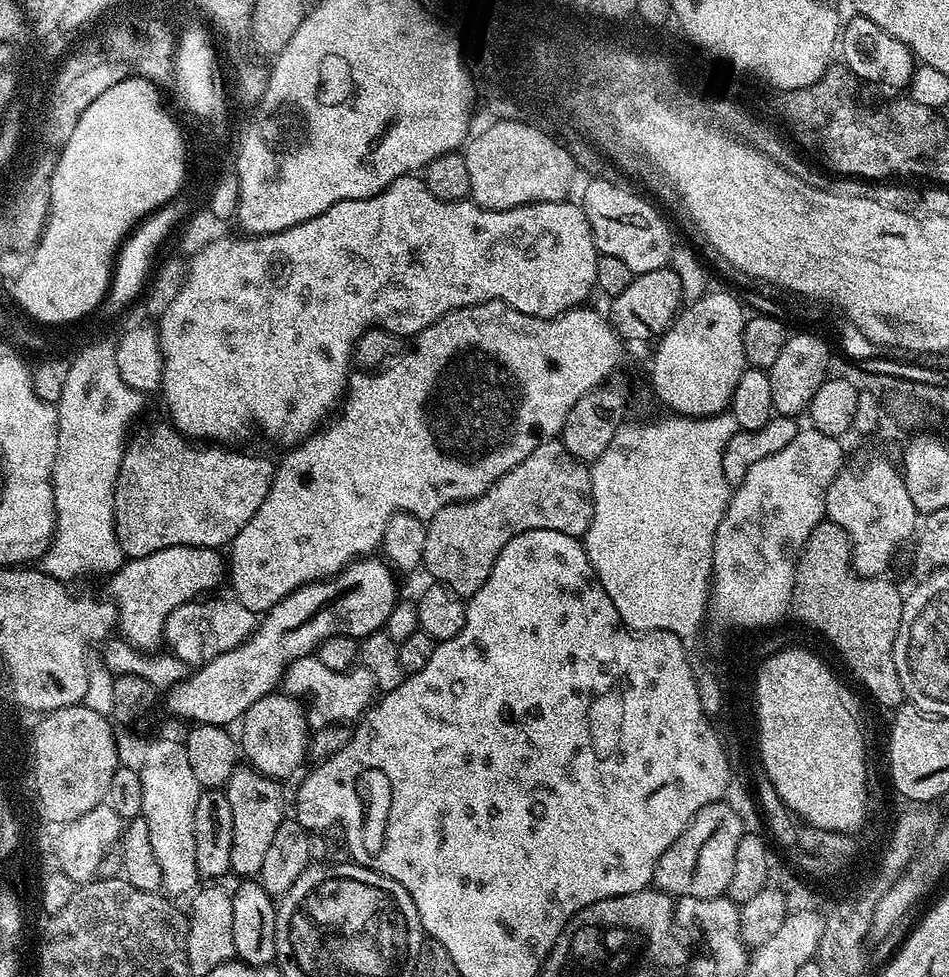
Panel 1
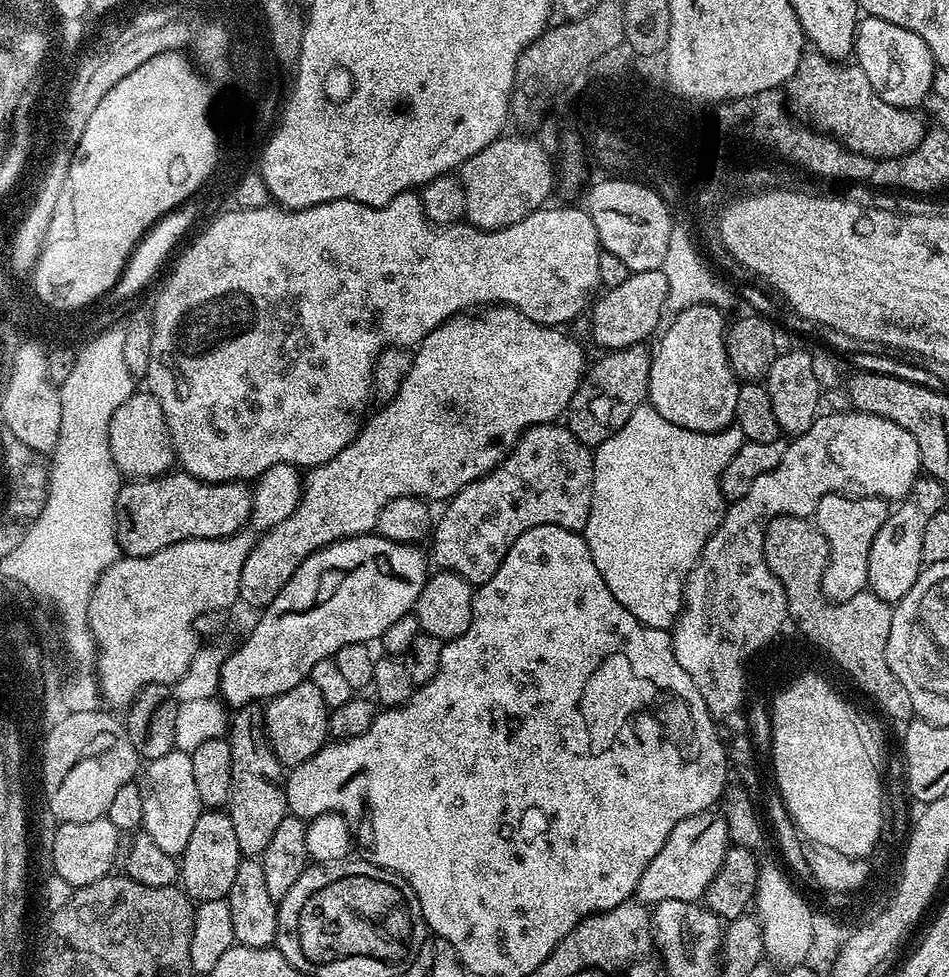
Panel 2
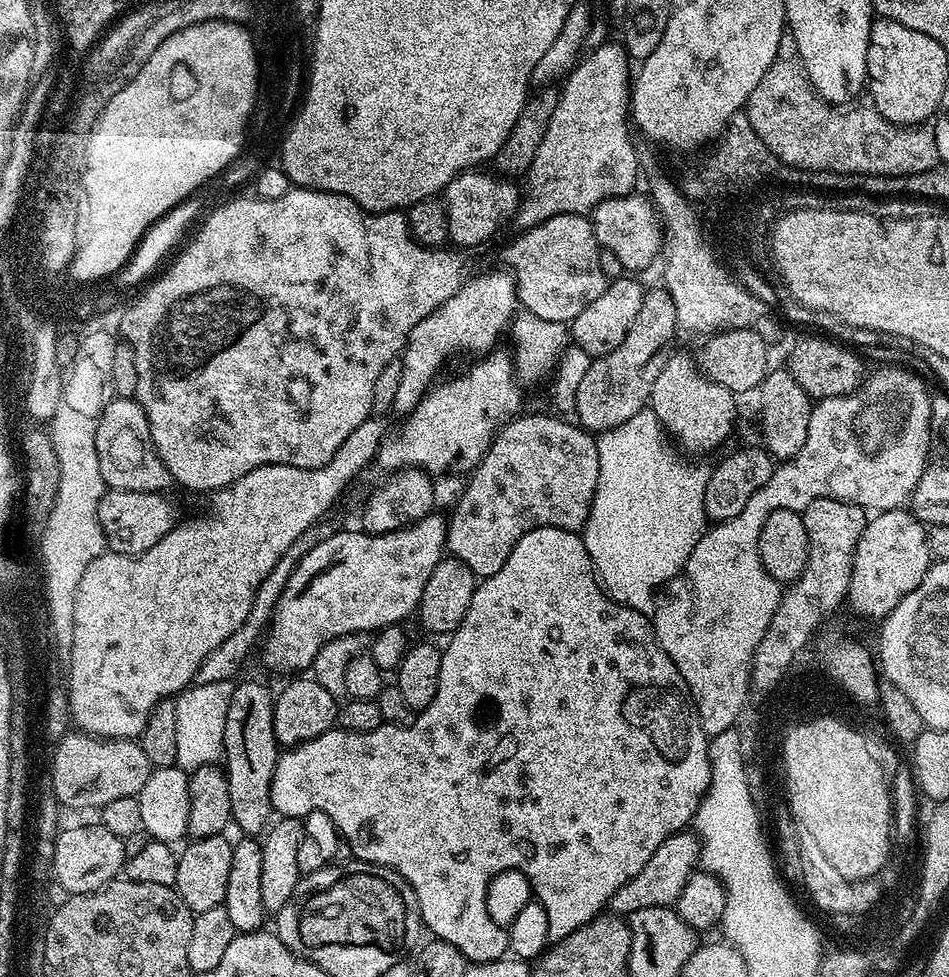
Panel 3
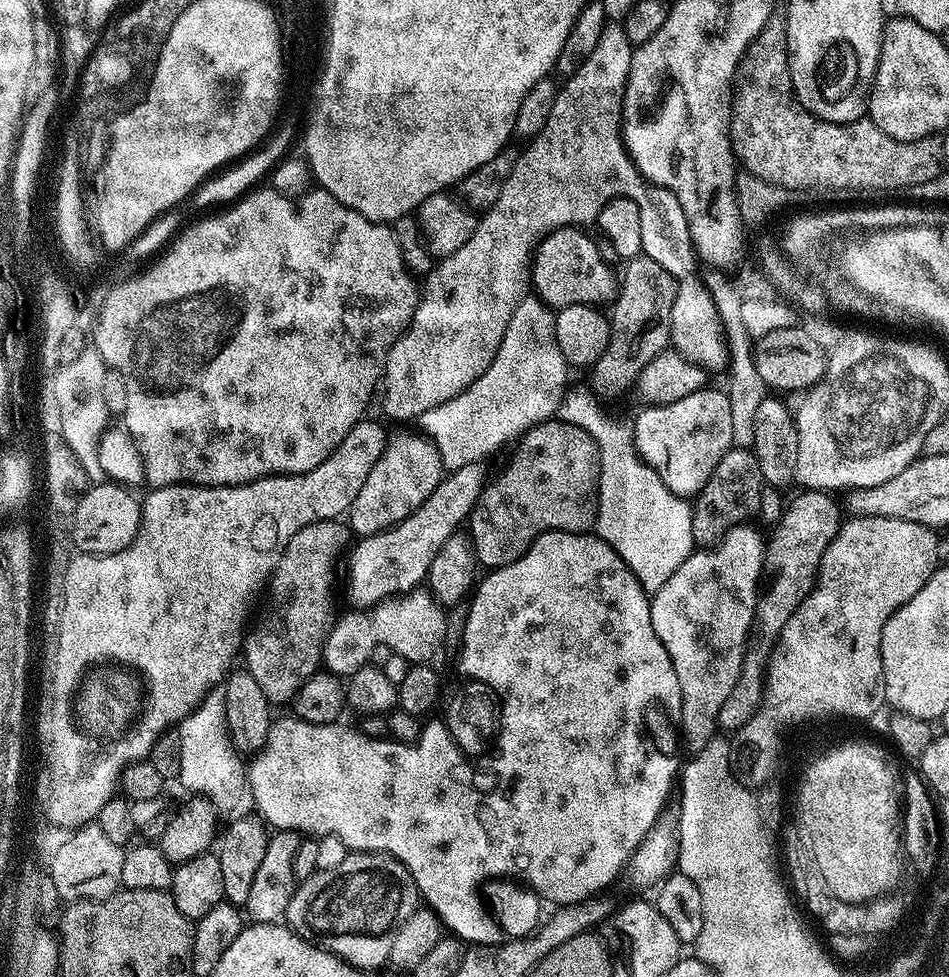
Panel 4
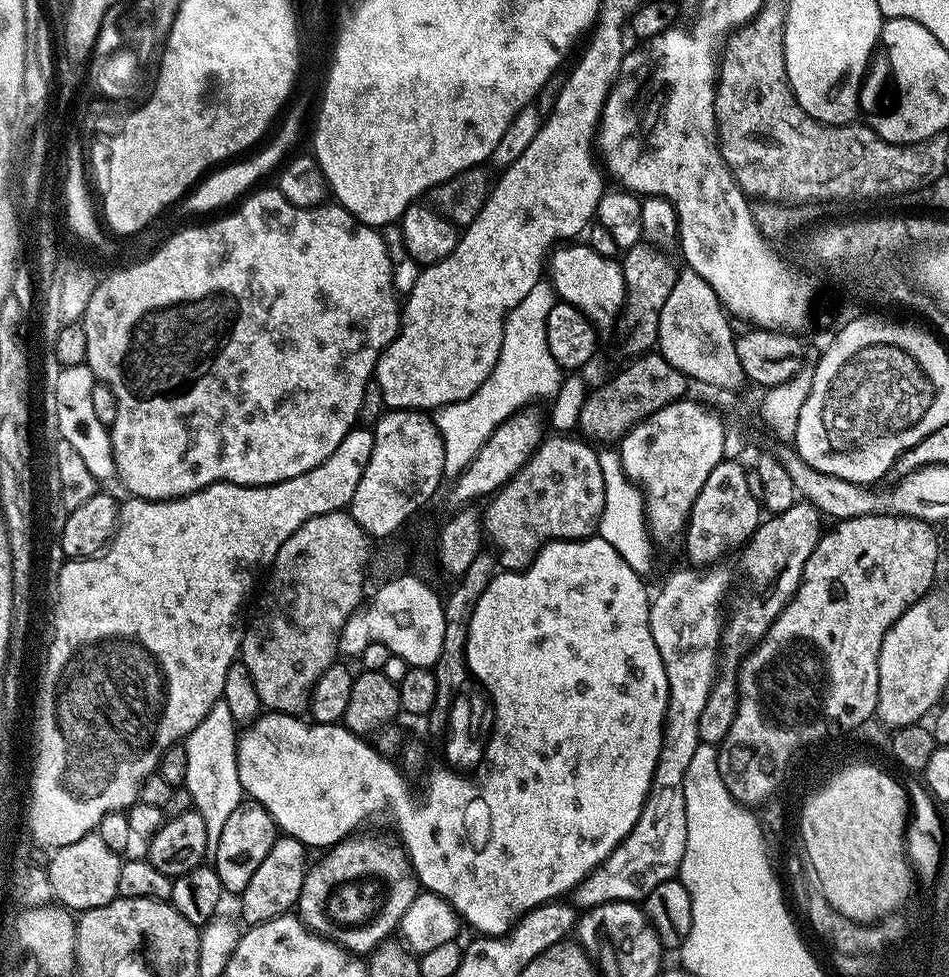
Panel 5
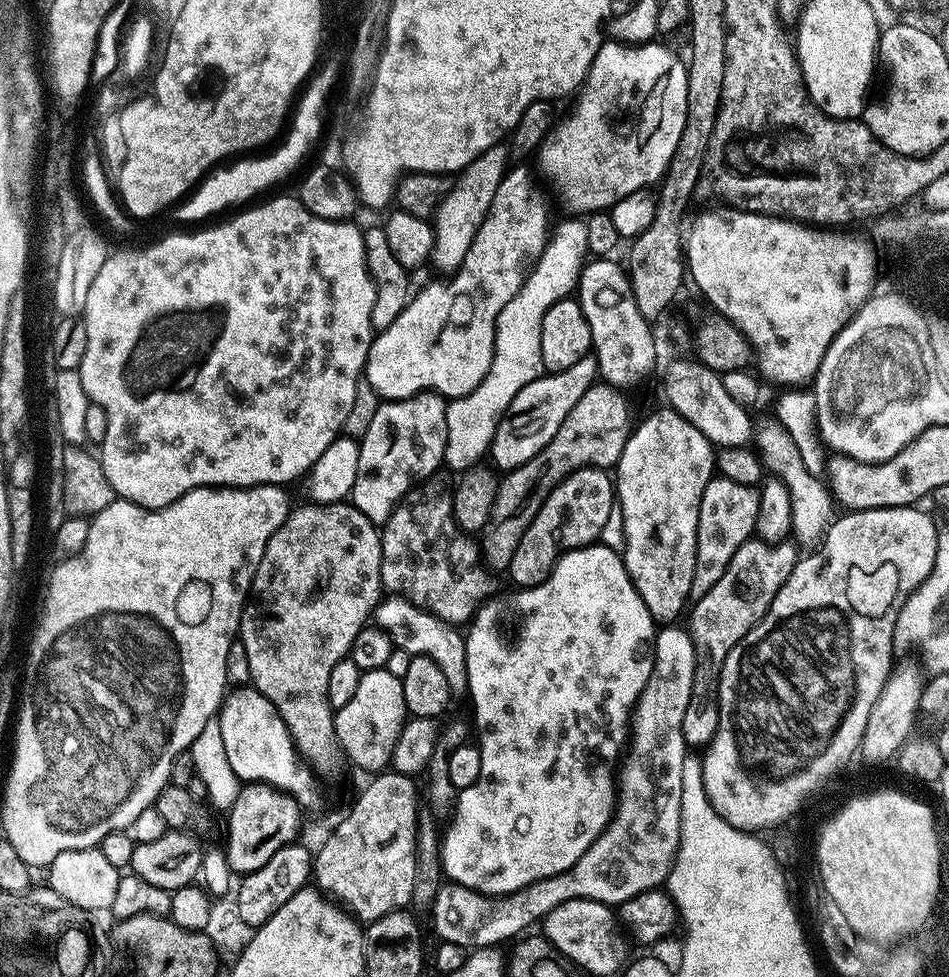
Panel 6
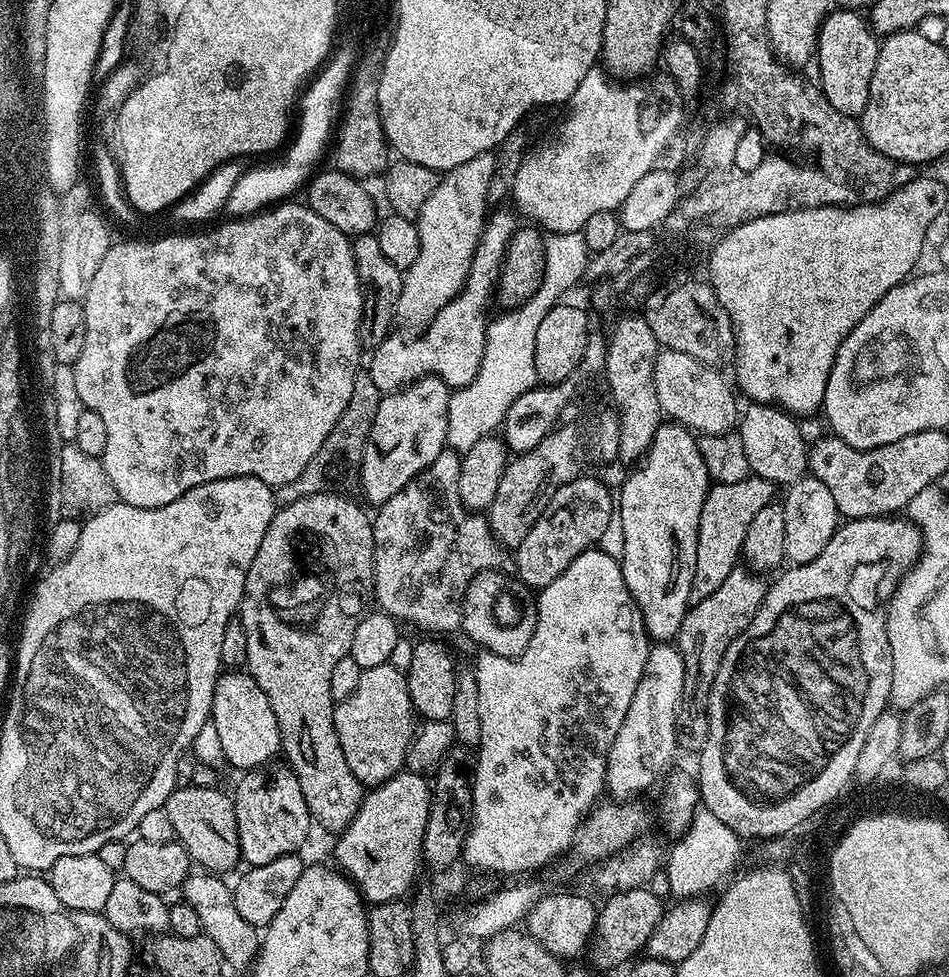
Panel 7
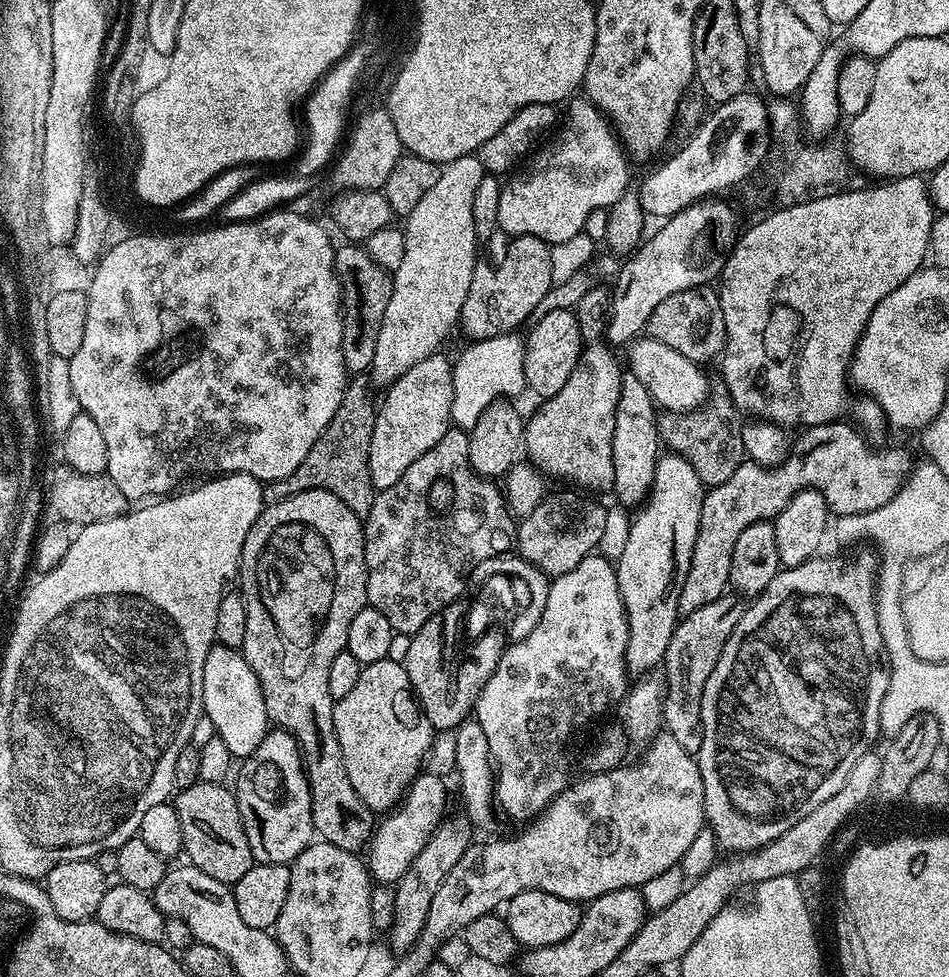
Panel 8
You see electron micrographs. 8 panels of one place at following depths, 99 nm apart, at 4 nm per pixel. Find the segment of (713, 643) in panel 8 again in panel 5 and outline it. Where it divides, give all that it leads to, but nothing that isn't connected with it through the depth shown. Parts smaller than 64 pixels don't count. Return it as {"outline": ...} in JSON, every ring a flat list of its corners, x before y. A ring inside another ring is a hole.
{"outline":[[797,502,790,506,790,510,769,515,743,545,739,553,740,569,736,576,734,572,734,583,726,600,726,619,720,633,716,676,712,679,706,706,702,706,702,716,698,718,700,743,718,746,726,738,730,722,734,722,736,717,736,674,740,671,741,659,756,647,795,594,806,562,820,541,820,521,822,515,814,505]]}

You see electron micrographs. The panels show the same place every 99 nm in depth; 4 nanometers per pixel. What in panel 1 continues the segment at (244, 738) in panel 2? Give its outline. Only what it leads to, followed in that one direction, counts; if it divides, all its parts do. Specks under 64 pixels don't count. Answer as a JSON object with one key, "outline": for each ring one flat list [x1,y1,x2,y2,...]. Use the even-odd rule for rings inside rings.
{"outline":[[237,766,230,774,226,791,230,814,234,814,234,842,230,842,230,872,233,877,259,877,270,841,286,818,284,787,281,781,271,780,269,776,255,772,250,766]]}

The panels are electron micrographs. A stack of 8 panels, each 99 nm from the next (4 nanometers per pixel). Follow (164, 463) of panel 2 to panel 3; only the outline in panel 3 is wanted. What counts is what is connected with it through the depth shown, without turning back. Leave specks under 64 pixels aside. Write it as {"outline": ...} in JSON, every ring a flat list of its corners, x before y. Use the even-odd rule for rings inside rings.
{"outline":[[113,397,105,404,96,428,98,468,107,489,117,492,154,493,165,491,172,479,150,438,145,411,134,398]]}

